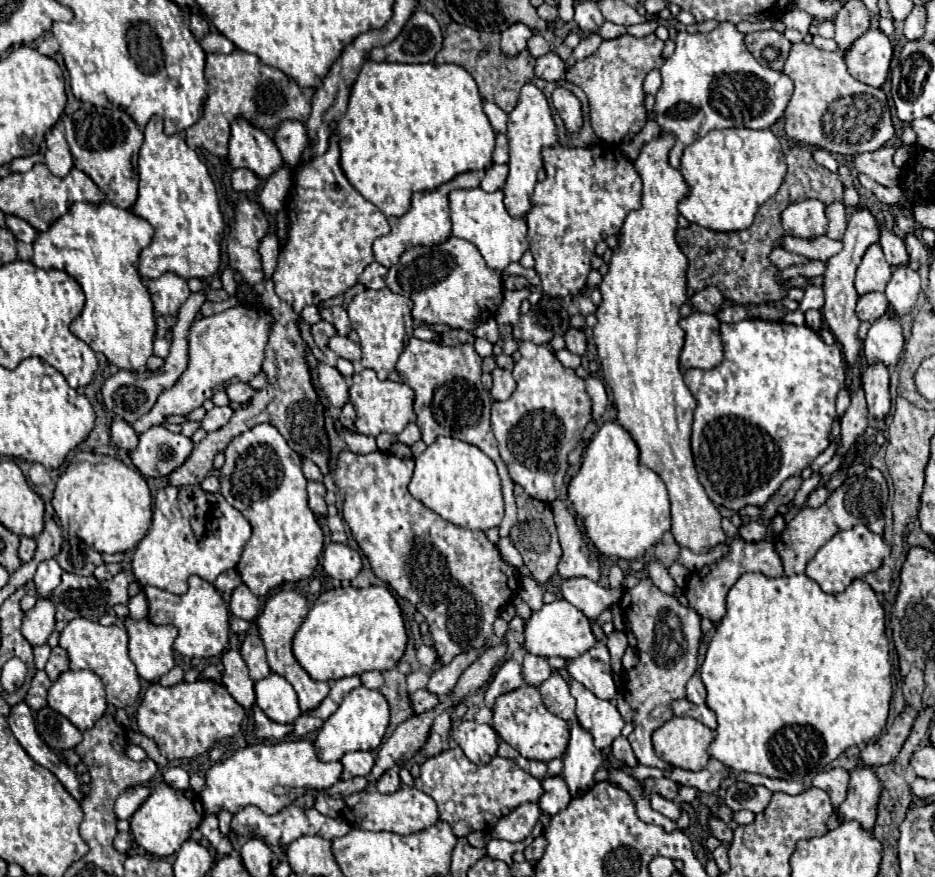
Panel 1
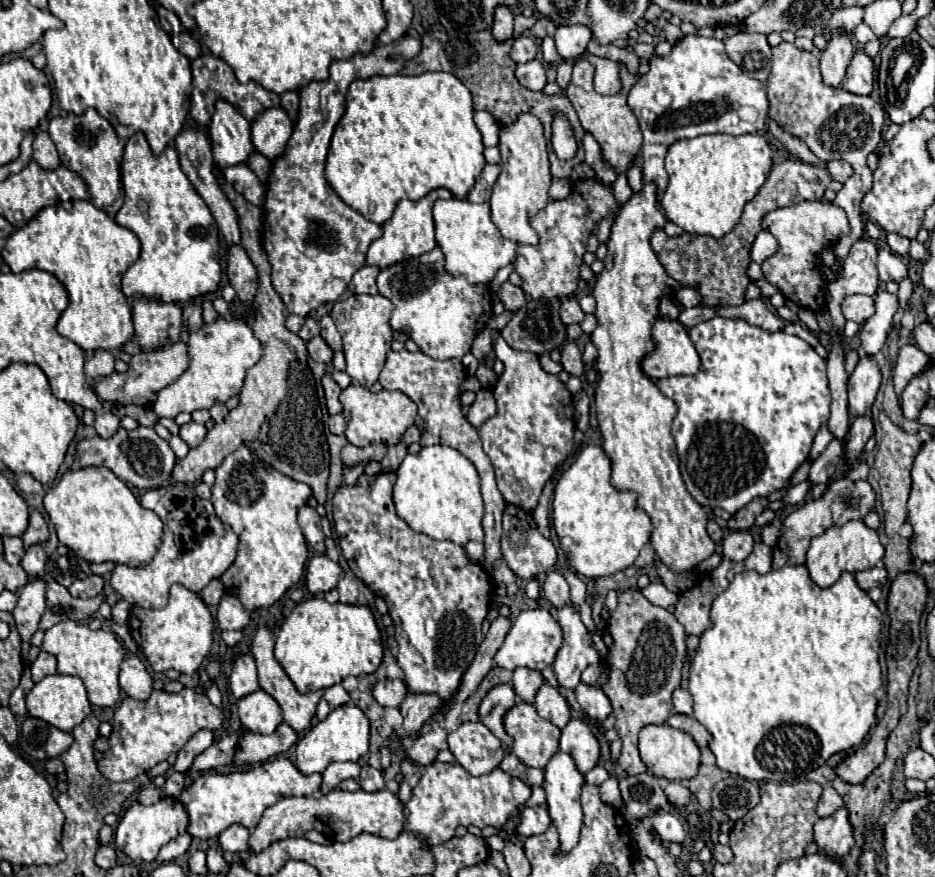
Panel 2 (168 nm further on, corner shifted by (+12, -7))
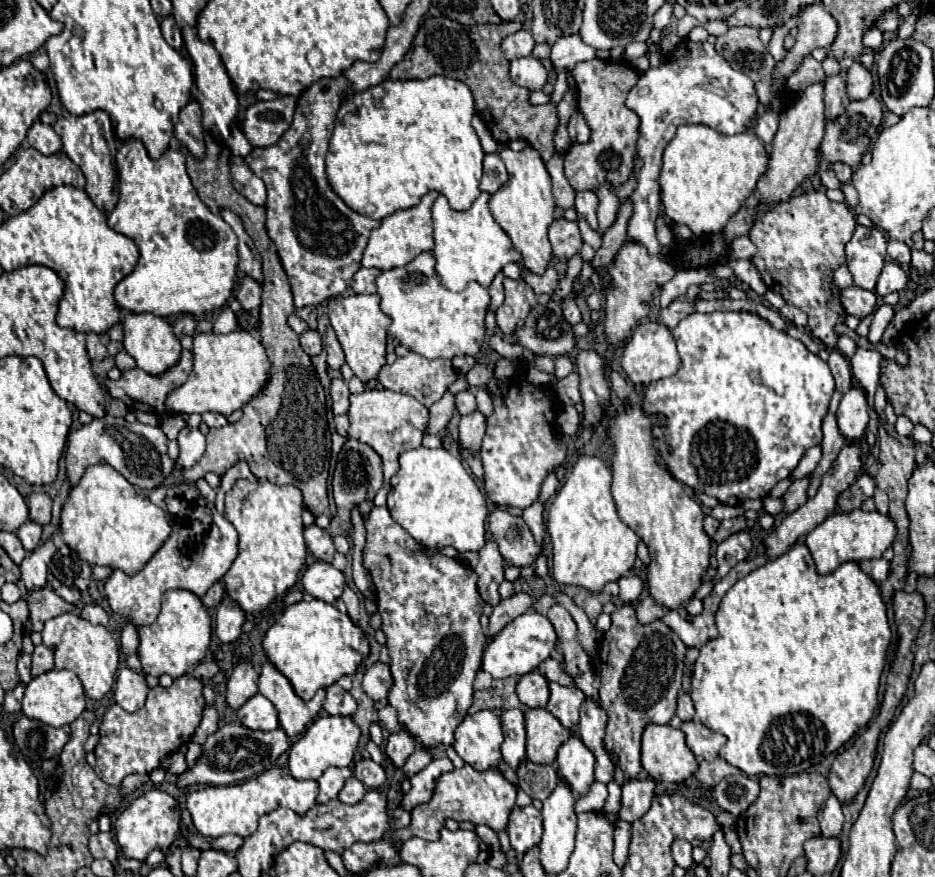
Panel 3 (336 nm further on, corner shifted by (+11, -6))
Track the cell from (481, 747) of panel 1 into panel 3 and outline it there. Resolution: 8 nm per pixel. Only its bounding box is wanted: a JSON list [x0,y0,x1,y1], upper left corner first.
[455,710,517,784]

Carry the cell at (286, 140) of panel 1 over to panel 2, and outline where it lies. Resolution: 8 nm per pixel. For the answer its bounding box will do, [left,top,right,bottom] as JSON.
[250,107,292,161]

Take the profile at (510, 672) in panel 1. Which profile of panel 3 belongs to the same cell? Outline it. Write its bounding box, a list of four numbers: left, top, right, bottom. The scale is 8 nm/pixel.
[499,708,525,770]

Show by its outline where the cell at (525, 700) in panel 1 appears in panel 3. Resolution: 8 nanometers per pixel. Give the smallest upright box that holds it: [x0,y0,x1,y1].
[525,708,569,764]

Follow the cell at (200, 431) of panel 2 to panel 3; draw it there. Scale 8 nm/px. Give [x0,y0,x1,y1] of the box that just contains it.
[177,426,205,470]

